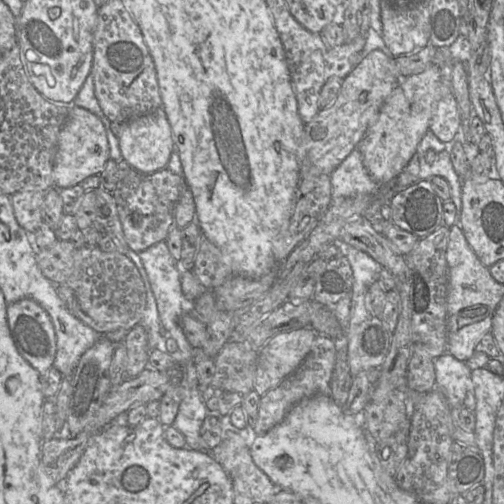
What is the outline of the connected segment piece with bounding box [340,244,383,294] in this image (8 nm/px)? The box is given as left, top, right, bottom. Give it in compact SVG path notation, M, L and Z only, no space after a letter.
M340 244L340 253L347 257L352 268L351 294L365 294L369 286L378 280L383 267L366 252L348 244Z

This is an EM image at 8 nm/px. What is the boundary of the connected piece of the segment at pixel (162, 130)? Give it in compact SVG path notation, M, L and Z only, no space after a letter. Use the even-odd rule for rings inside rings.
M162 107L150 114L127 121L118 141L122 159L132 168L143 174L167 168L175 146L171 125Z

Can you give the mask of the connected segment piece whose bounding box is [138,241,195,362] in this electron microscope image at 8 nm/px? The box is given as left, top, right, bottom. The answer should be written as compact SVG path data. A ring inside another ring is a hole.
M160 241L138 253L143 267L147 273L152 292L154 294L159 319L161 323L161 335L176 341L178 350L170 353L176 362L193 362L194 347L188 342L182 327L182 318L185 314L192 313L194 302L188 300L181 288L179 273L179 261L170 253L166 242Z

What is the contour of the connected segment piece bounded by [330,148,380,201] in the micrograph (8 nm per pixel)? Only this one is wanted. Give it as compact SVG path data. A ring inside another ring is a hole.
M355 148L332 172L332 201L373 193L380 186L364 166L360 150Z

